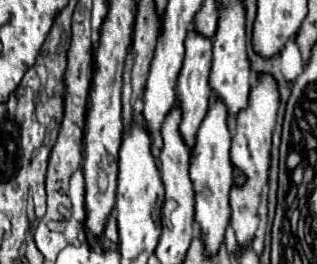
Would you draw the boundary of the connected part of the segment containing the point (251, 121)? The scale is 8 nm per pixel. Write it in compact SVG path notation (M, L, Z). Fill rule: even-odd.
M262 74L256 78L256 84L250 92L248 108L244 108L236 118L236 132L232 138L232 152L230 160L232 166L244 176L242 184L234 184L230 190L230 208L232 208L232 228L236 234L236 242L240 248L250 248L256 230L260 224L260 204L264 186L268 184L268 164L270 164L270 144L272 144L272 130L276 124L276 110L278 110L278 90L276 82Z

